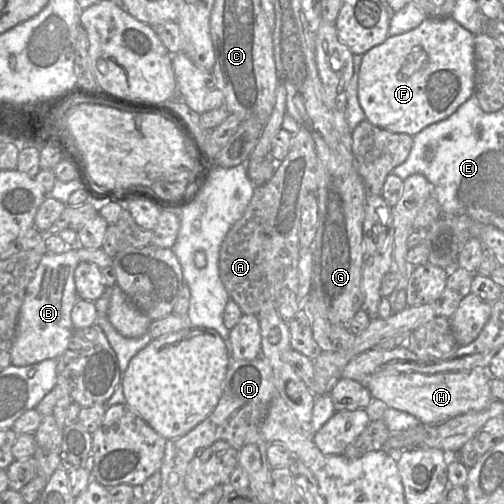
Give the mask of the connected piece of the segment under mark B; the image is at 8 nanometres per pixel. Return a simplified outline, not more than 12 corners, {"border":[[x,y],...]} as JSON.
{"border":[[102,248],[45,253],[20,308],[11,365],[58,359],[74,327],[80,262]]}

